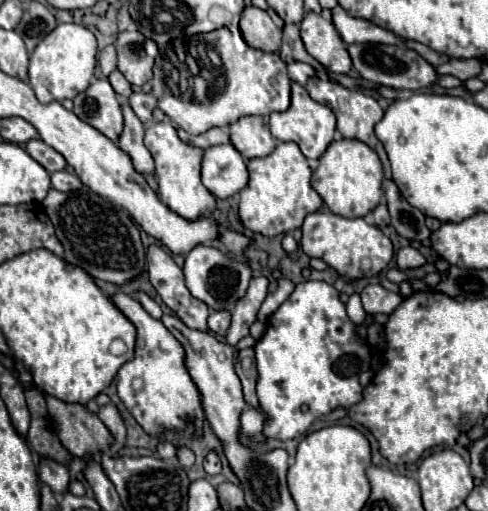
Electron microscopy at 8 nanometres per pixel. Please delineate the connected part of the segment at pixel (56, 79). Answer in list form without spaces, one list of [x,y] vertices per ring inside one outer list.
[[[59,23],[31,53],[29,81],[37,99],[41,103],[51,103],[73,99],[75,95],[83,93],[93,81],[95,55],[97,55],[97,39],[87,27],[75,23]]]

